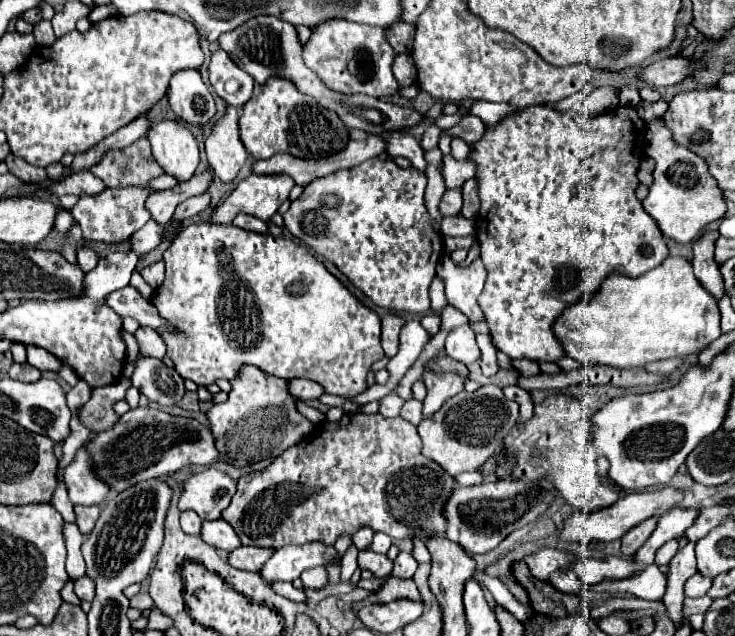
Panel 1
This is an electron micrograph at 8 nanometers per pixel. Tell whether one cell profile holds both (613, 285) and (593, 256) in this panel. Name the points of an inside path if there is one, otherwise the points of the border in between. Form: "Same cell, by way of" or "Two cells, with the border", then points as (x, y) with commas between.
Two cells, with the border (588, 297), (591, 297), (600, 289), (600, 284), (610, 274), (622, 273), (631, 277), (639, 276)

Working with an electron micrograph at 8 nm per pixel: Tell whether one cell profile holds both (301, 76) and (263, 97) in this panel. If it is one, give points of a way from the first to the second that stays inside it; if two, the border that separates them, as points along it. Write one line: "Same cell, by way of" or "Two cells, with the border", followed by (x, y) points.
Two cells, with the border (255, 83), (264, 85), (268, 78), (287, 78), (296, 85), (300, 92), (307, 94), (315, 103), (320, 103), (326, 108)

